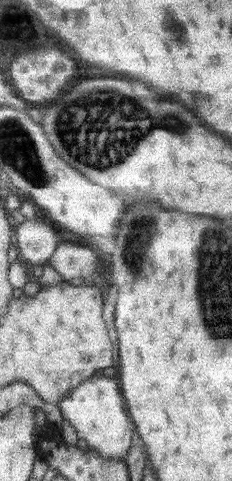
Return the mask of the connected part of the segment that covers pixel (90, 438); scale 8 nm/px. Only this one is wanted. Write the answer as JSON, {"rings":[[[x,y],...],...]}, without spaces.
{"rings":[[[94,376],[73,388],[58,406],[62,417],[71,423],[77,436],[83,438],[89,448],[97,450],[104,458],[127,462],[128,448],[132,446],[132,424],[130,414],[124,409],[123,393],[120,392],[114,378]]]}

